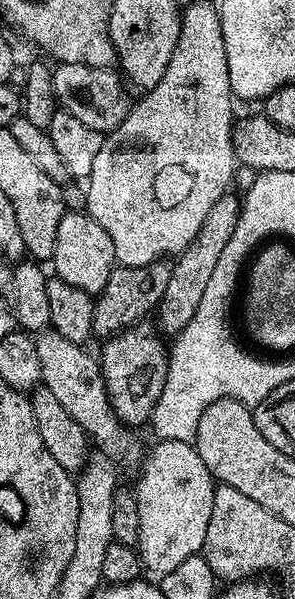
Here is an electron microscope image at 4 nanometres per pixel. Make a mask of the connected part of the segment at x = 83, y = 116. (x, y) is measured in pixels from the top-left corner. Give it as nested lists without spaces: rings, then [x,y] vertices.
[[[57,63],[52,68],[52,81],[57,105],[63,111],[74,114],[78,122],[90,126],[90,130],[98,130],[105,134],[113,132],[127,118],[134,103],[133,97],[128,97],[129,89],[121,73],[112,68]]]

